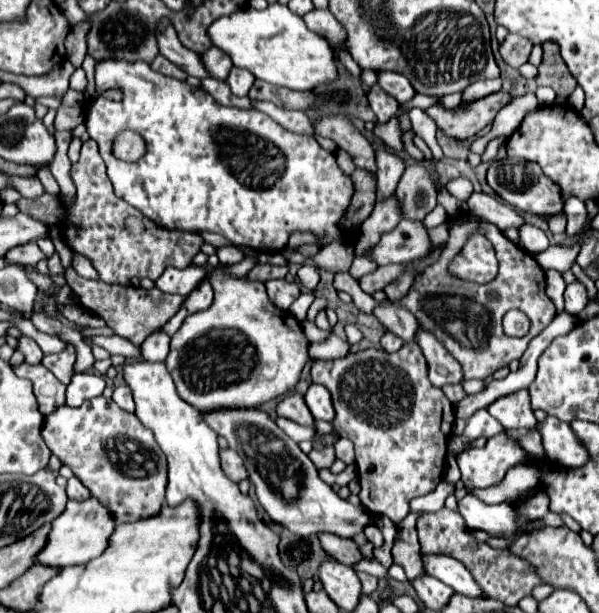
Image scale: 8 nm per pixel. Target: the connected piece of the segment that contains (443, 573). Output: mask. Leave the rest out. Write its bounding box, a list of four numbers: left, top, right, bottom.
[422,554,482,596]

